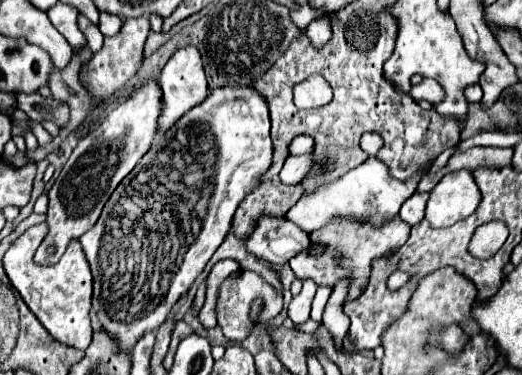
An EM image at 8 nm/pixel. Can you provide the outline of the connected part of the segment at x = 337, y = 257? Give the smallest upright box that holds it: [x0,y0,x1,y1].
[289,216,411,300]

